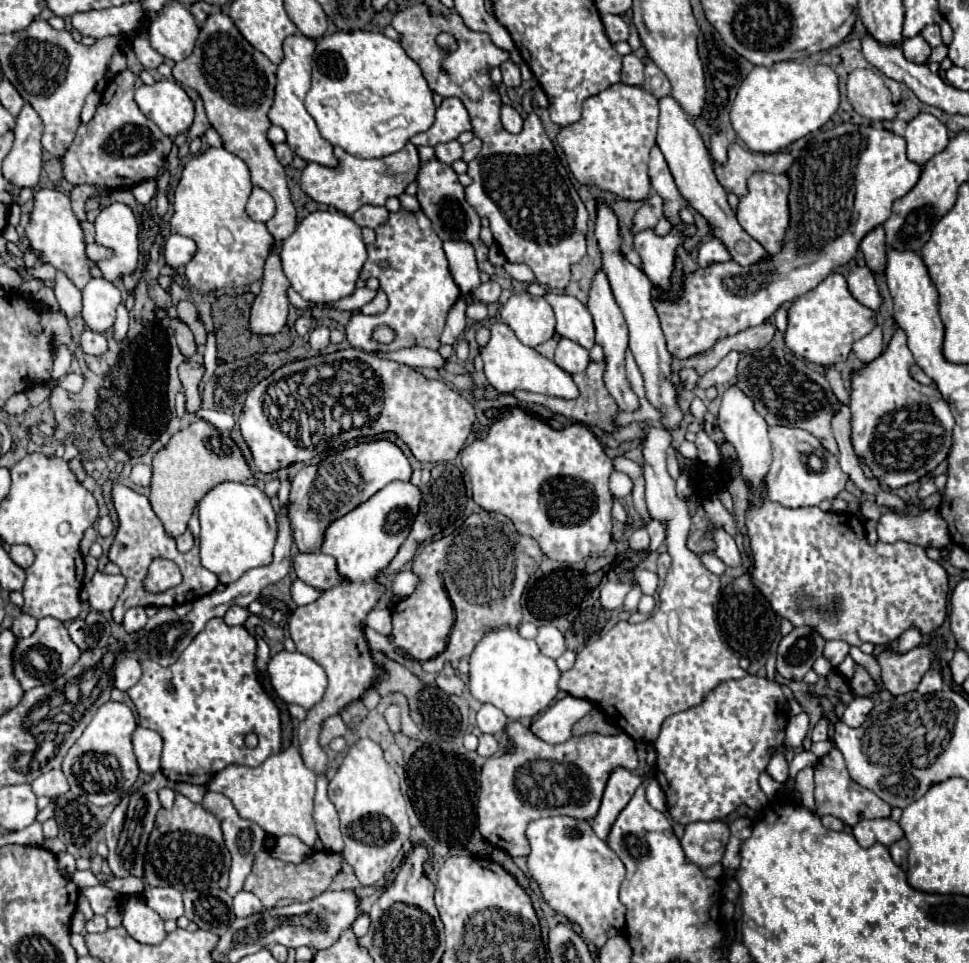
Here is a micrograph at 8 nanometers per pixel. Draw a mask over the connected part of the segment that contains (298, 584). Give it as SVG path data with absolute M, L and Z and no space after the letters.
M294 580L290 592L292 592L292 600L294 600L298 606L302 606L302 604L310 604L310 602L314 602L314 600L320 596L318 590L314 590L312 586L304 584L302 580Z

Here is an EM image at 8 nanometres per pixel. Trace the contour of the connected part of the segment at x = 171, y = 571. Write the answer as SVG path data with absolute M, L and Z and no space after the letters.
M157 558L149 566L144 586L151 593L160 593L176 586L180 580L182 580L182 576L174 562Z

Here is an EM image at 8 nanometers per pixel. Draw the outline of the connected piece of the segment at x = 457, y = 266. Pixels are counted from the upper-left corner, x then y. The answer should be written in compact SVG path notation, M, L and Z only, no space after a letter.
M448 240L444 252L452 270L452 278L458 284L462 296L470 296L480 286L480 272L474 258L474 248L468 242Z

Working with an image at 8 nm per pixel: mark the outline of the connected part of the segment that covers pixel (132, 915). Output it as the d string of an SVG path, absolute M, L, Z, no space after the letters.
M130 896L124 902L124 920L122 926L128 930L128 934L142 942L142 944L160 944L166 936L164 920L160 914L156 914L152 908L146 906L146 902L138 896Z

